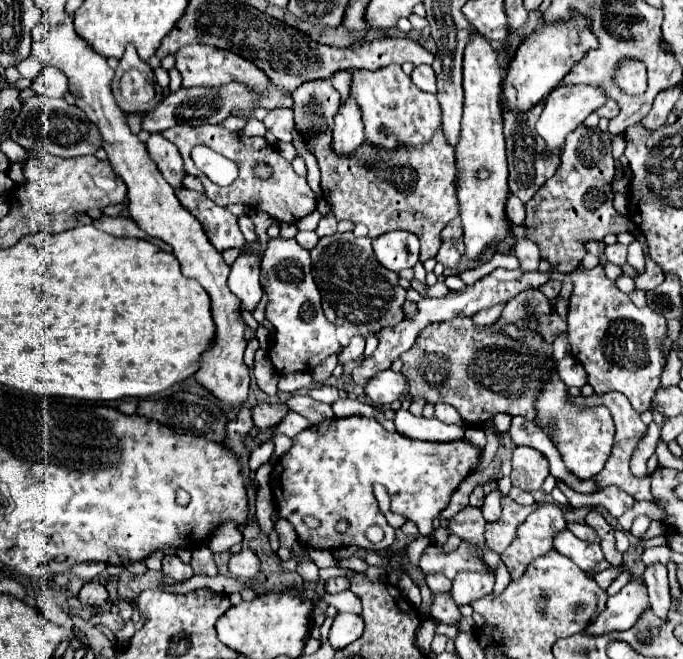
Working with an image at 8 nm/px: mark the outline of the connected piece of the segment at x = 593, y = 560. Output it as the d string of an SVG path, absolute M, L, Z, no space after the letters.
M561 530L555 538L553 538L553 548L567 556L569 560L573 560L581 570L589 570L593 568L593 564L599 564L603 560L603 554L599 550L599 544L589 544L581 538L577 538L575 534L571 534L569 530Z

